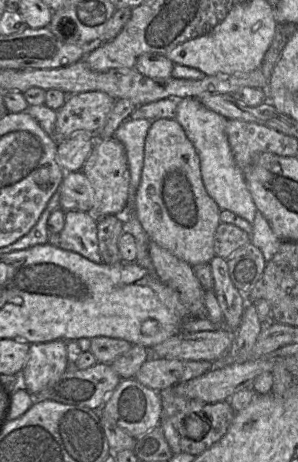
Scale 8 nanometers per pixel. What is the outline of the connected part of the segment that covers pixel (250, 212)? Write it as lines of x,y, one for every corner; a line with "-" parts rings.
183,98
177,100
175,120
181,125
198,154
201,177
208,195
220,210
231,211
252,225
257,208
228,143
226,135
228,119
206,108
197,98

